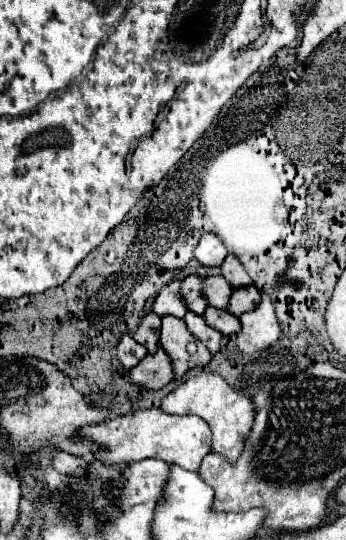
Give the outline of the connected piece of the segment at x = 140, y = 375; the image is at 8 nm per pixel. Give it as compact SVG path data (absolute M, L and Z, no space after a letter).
M159 346L155 354L147 354L141 360L141 364L137 364L137 368L129 370L129 378L131 378L131 382L135 382L143 388L159 390L159 388L163 388L165 384L169 384L173 380L171 358Z

